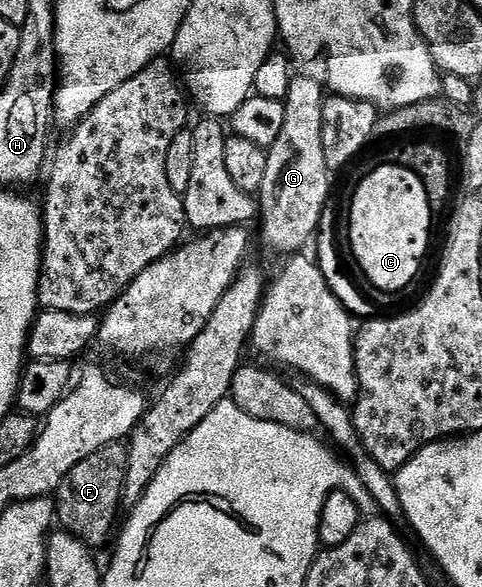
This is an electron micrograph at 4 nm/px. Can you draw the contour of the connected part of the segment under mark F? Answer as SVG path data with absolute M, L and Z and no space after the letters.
M112 443L91 453L91 457L79 461L79 465L75 465L75 469L71 469L67 477L63 477L55 493L56 522L91 549L98 549L109 538L114 538L115 528L118 526L117 510L122 510L123 507L121 494L125 488L128 456L128 450L121 443Z

